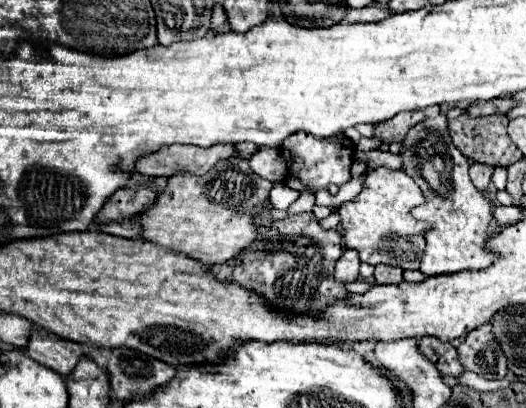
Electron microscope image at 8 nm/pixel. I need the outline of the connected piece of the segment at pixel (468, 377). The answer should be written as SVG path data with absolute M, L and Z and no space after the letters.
M464 370L462 376L458 378L460 384L466 384L474 390L480 390L480 392L494 392L494 390L500 390L500 388L508 388L510 386L510 380L508 378L502 378L502 380L486 380L470 370Z

